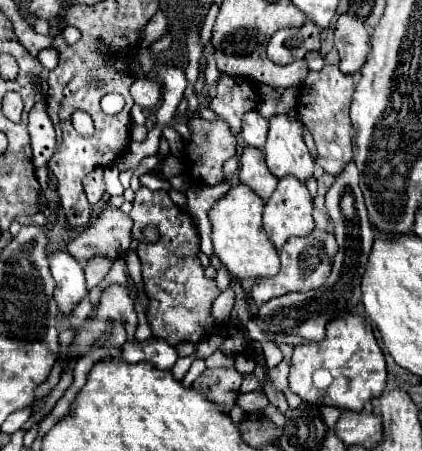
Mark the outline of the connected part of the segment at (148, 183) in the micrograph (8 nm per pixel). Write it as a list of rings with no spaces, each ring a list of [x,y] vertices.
[[[151,173],[145,174],[140,177],[140,182],[143,186],[153,190],[153,187],[159,187],[158,189],[164,189],[170,191],[172,189],[171,185],[167,181],[159,179],[156,175]]]

